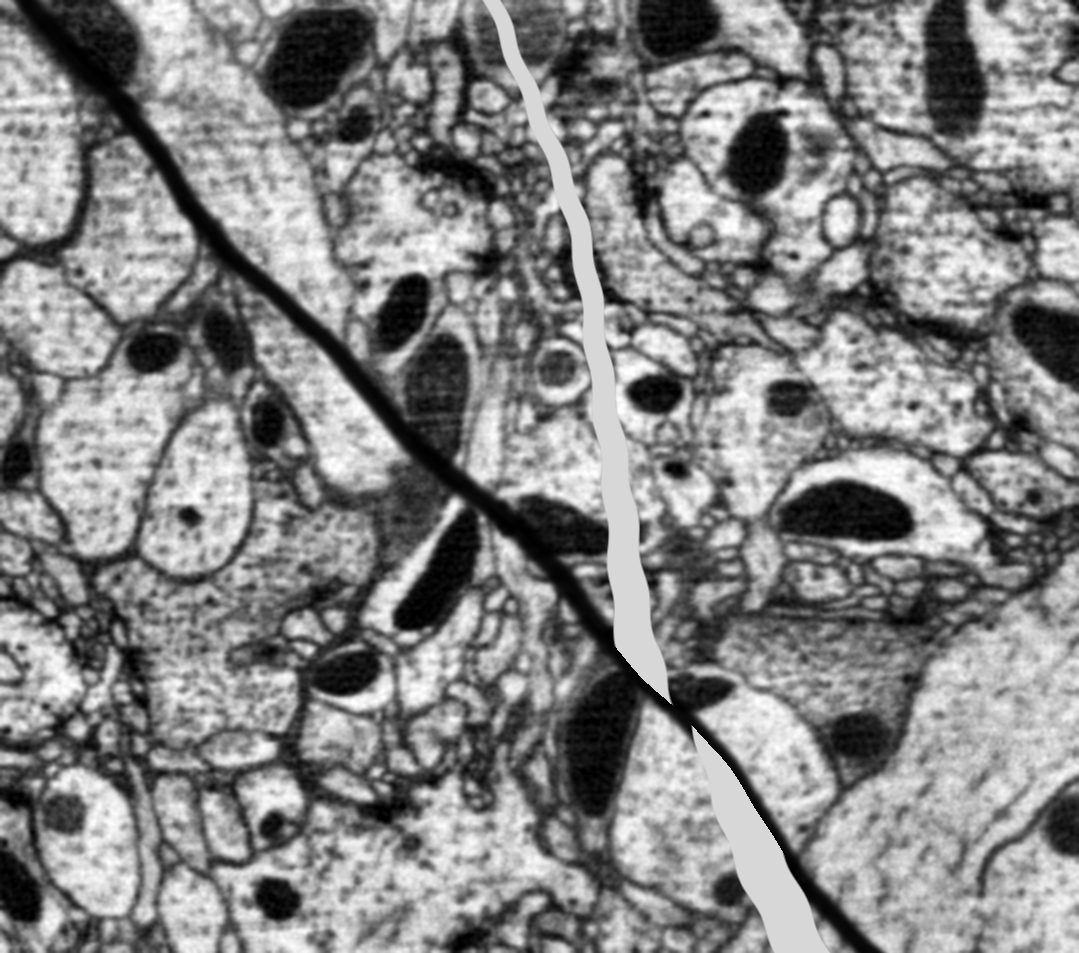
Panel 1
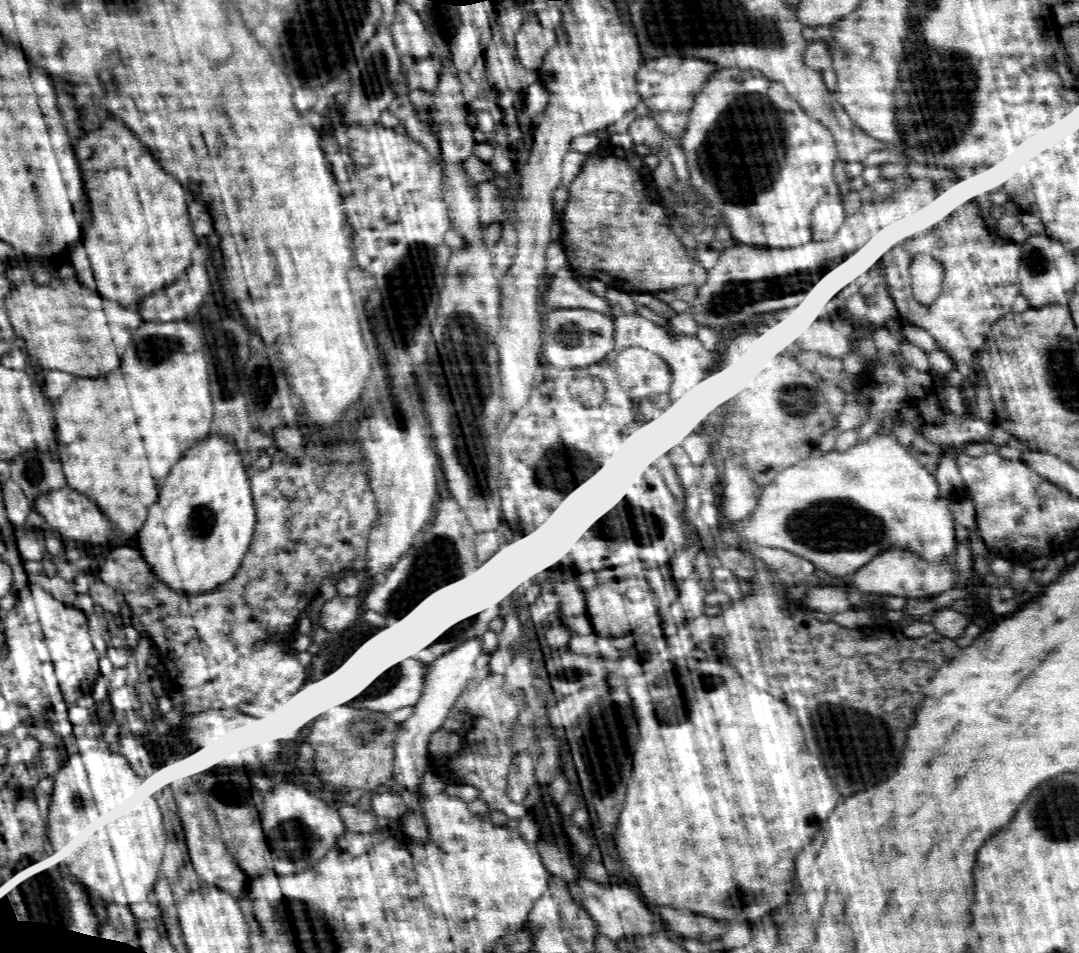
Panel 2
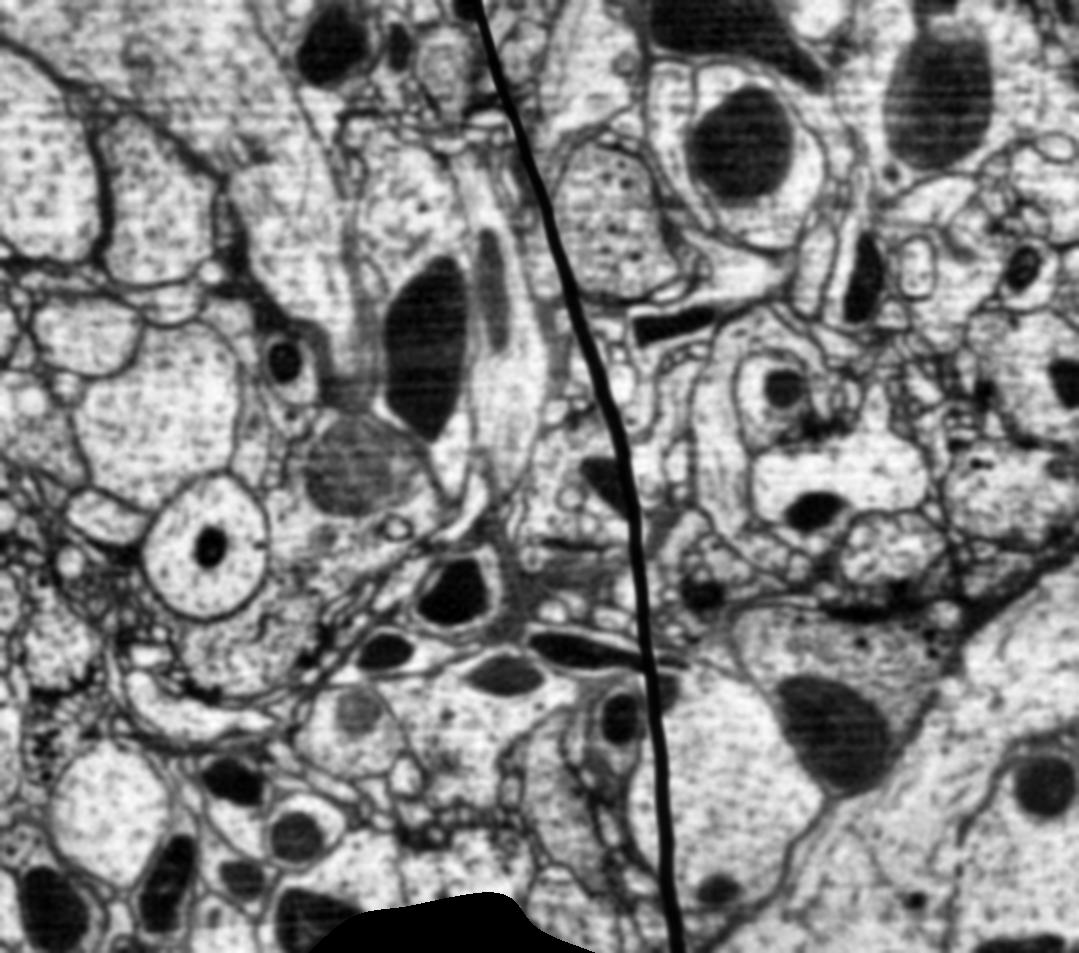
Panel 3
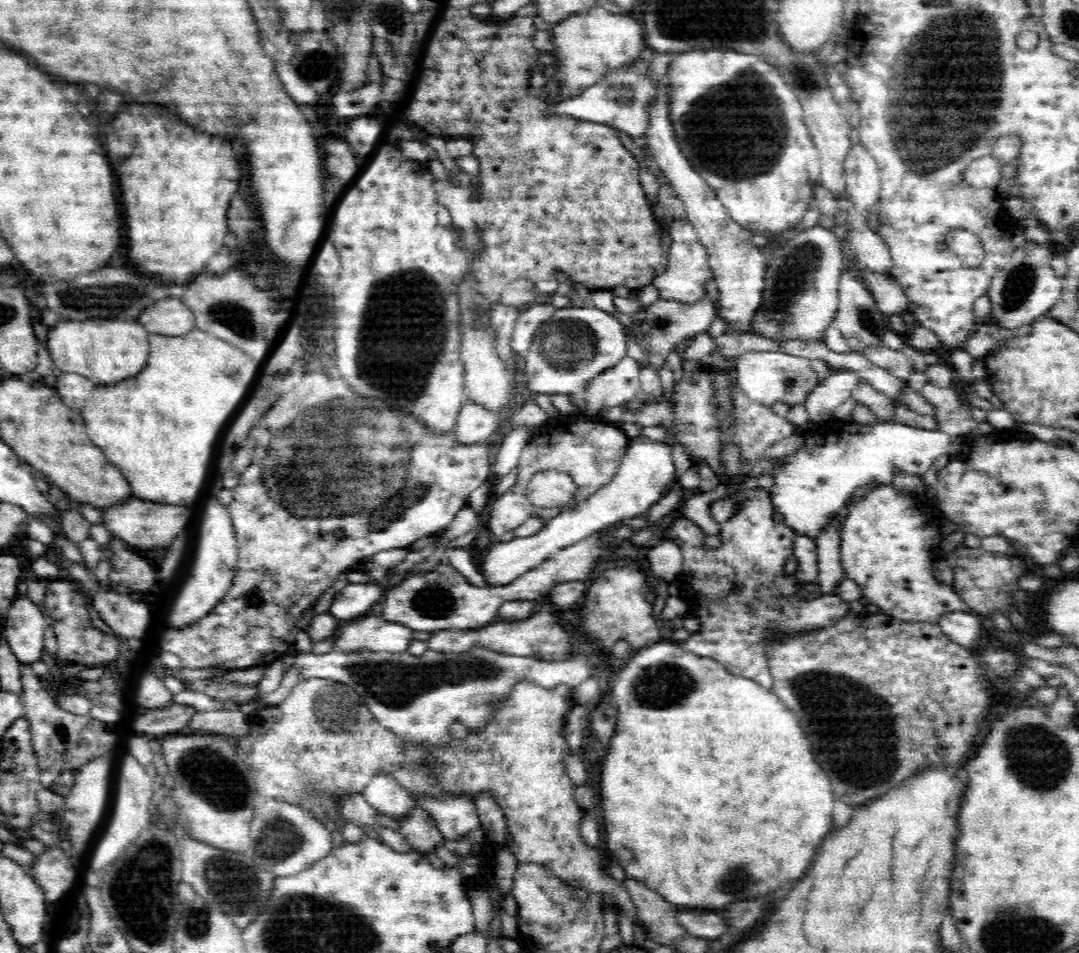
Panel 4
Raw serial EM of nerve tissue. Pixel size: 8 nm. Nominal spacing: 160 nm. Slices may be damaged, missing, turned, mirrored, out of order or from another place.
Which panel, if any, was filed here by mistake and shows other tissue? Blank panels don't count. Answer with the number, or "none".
none

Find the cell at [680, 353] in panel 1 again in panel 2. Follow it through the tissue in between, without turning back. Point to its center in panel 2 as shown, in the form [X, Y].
[688, 361]

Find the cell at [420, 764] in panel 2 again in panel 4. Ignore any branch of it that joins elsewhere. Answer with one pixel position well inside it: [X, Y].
[385, 796]

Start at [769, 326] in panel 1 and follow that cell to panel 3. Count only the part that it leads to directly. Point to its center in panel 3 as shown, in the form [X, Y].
[836, 345]

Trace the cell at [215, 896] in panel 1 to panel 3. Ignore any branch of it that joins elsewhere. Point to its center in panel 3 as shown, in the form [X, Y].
[224, 939]

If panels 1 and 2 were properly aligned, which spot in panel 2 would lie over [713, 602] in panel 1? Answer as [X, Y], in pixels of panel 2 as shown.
[717, 605]

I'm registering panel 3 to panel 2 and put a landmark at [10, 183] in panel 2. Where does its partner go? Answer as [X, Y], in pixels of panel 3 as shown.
[20, 189]

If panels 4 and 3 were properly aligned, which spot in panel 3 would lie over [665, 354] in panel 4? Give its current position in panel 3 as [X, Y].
[658, 361]

